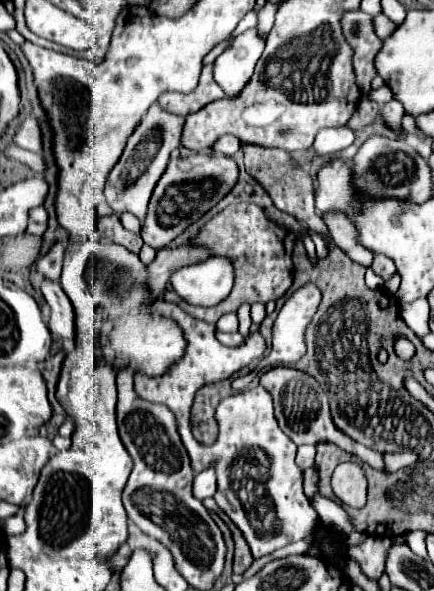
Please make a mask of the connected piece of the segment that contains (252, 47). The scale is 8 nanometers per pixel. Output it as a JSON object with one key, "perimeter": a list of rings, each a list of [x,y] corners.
{"perimeter":[[[257,29],[241,33],[233,39],[233,47],[215,59],[215,81],[223,87],[225,95],[237,95],[253,75],[253,67],[261,57],[265,41],[257,37]]]}

